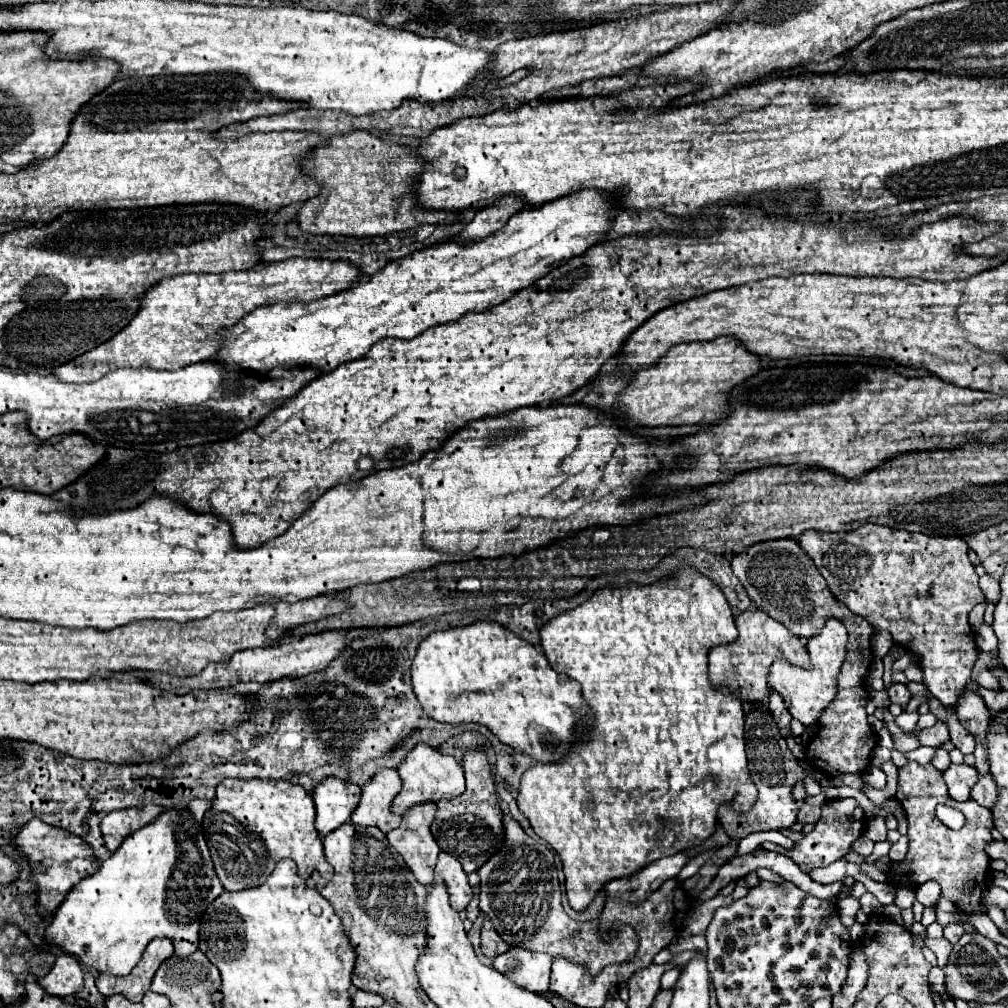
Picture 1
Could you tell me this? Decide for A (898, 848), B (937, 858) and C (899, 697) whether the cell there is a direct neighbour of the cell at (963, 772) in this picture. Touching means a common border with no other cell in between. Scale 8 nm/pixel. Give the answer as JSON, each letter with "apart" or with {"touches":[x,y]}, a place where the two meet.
{"A":"apart","B":{"touches":[948,791]},"C":"apart"}

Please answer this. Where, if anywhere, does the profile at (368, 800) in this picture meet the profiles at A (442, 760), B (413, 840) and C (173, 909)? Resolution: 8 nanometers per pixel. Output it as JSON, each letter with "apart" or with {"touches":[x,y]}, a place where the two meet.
{"A":{"touches":[396,795]},"B":{"touches":[396,827]},"C":"apart"}

